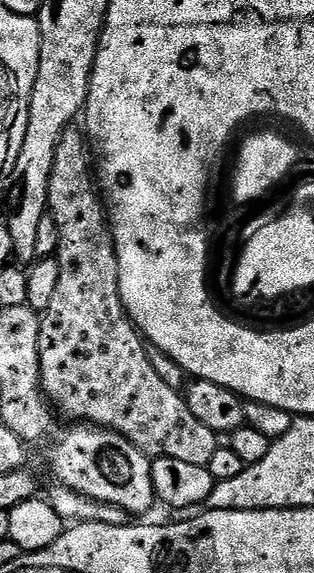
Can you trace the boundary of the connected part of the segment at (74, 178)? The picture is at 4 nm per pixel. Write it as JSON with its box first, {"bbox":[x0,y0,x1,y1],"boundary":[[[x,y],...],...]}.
{"bbox":[38,127,218,468],"boundary":[[[79,127],[66,129],[62,138],[58,138],[58,146],[54,150],[54,166],[50,170],[47,215],[52,216],[58,226],[58,250],[55,258],[60,264],[54,299],[42,313],[38,329],[40,389],[48,397],[49,404],[59,415],[61,412],[62,415],[69,416],[72,419],[69,421],[87,422],[97,428],[108,428],[111,432],[122,434],[149,458],[179,458],[181,462],[207,468],[218,447],[218,433],[210,430],[210,426],[202,426],[202,422],[194,418],[190,406],[186,406],[183,395],[166,386],[157,371],[150,366],[146,354],[147,343],[124,310],[112,230],[94,179],[90,144]]]}

